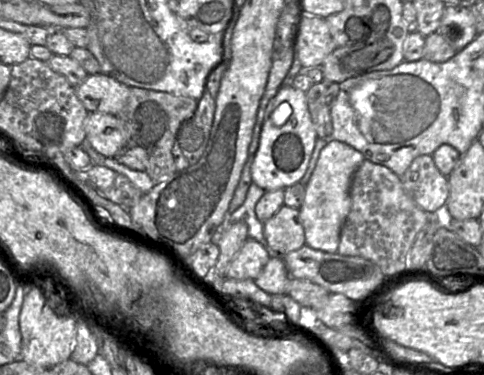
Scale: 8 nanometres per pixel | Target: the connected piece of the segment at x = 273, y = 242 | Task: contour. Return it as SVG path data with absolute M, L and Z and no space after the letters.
M281 206L263 223L263 236L273 254L284 256L301 248L305 244L305 235L299 209Z

